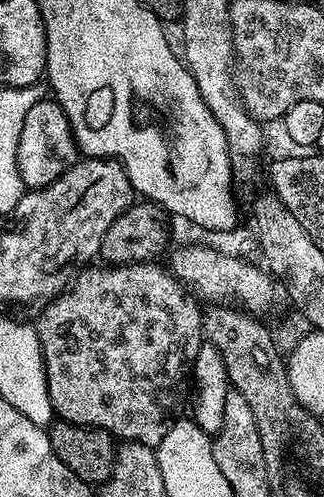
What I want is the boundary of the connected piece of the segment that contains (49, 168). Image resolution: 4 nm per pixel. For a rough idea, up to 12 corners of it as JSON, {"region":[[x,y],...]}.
{"region":[[45,97],[25,113],[17,179],[48,187],[80,158],[67,115]]}

